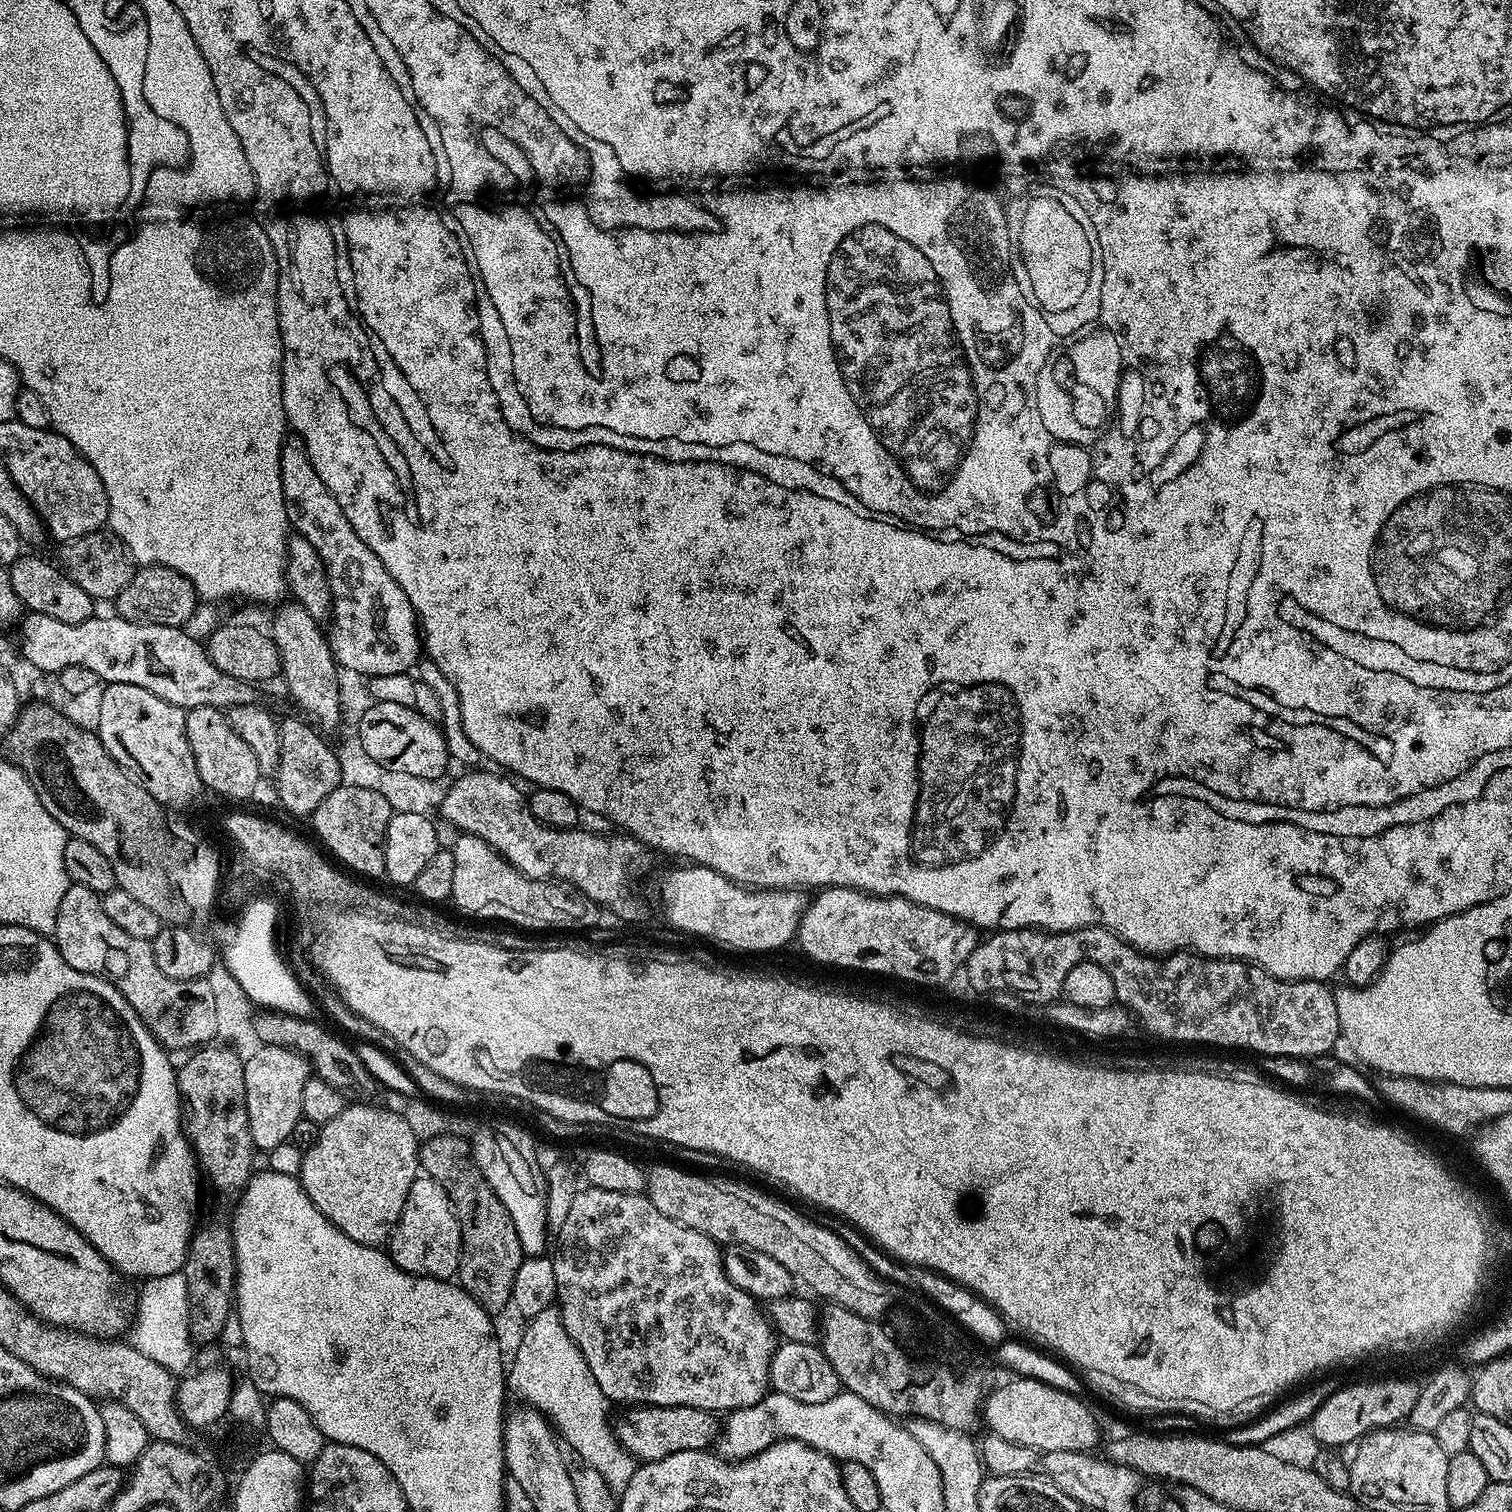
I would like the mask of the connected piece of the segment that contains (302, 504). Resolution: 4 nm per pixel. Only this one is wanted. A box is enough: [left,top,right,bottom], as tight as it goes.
[280,438,422,678]

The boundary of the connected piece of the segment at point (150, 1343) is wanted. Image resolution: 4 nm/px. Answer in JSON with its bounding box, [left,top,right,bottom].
[130,1271,194,1374]

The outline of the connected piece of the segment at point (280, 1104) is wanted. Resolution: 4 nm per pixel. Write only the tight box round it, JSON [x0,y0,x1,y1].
[244,1045,310,1153]

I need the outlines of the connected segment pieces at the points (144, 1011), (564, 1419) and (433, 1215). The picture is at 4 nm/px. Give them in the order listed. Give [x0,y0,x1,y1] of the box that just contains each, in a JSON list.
[[54,883,219,1050],[506,1306,638,1490],[386,1175,460,1281]]

